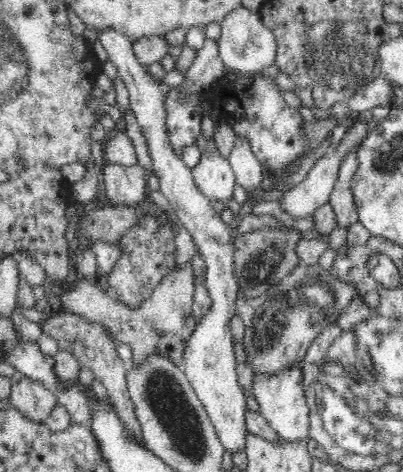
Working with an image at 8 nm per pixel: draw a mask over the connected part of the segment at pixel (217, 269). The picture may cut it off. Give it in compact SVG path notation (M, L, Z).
M106 26L99 31L99 40L128 89L131 108L147 142L155 176L160 180L159 190L168 205L167 211L174 212L178 222L192 237L196 254L206 263L204 277L212 300L211 310L197 322L195 330L184 345L182 369L192 389L205 406L225 450L231 456L237 452L245 452L245 436L249 432L245 419L246 397L243 388L238 384L239 366L234 358L235 342L230 331L230 321L236 315L236 298L239 292L235 278L233 238L230 236L230 228L220 218L219 212L214 211L211 200L200 192L191 169L170 147L164 123L164 94L170 86L181 86L185 81L186 72L174 66L162 80L155 80L147 68L140 64L134 55L132 41L123 32L115 27Z

